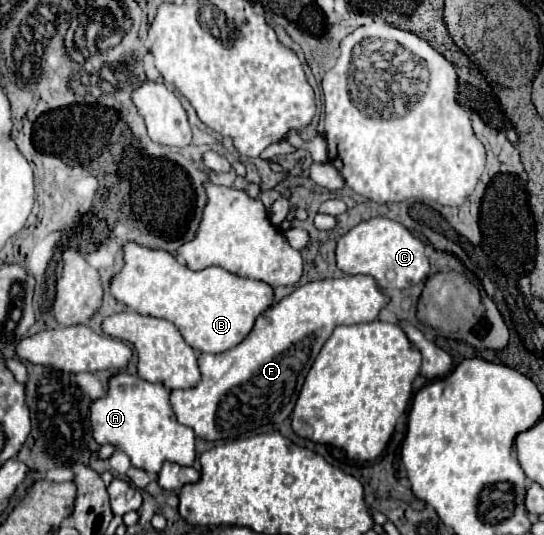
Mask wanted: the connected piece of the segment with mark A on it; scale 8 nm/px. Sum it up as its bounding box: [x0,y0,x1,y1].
[91,372,195,476]

